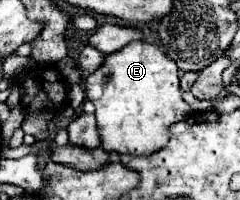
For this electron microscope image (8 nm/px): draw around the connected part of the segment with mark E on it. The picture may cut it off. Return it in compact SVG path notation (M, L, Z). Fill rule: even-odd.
M134 41L120 49L118 53L112 53L106 57L104 65L96 69L92 75L84 79L84 91L86 99L90 99L96 107L96 123L98 123L98 135L102 141L102 149L108 153L120 153L120 155L152 155L158 149L166 147L170 137L170 127L178 121L184 121L192 113L190 105L182 99L180 83L178 83L178 67L172 59L168 59L156 45L146 41Z

